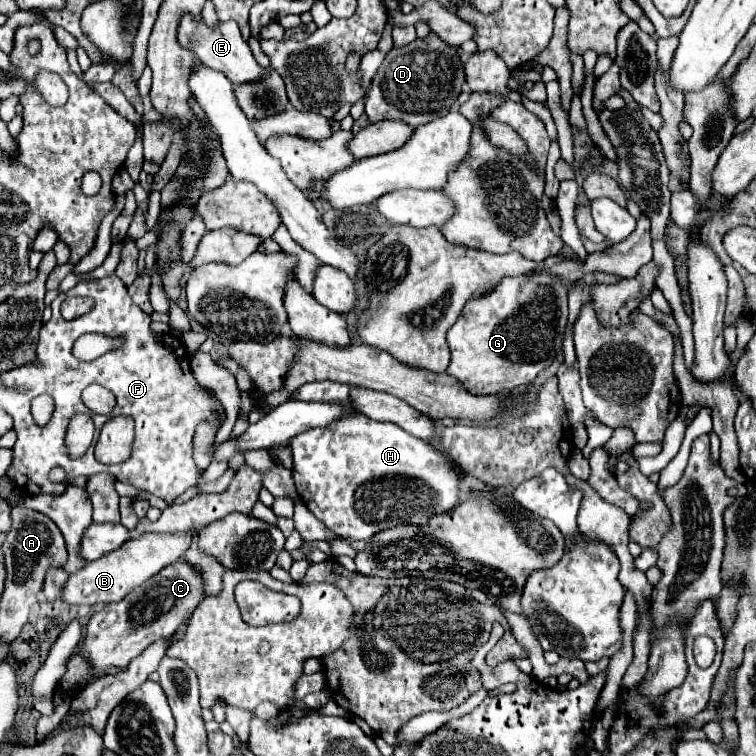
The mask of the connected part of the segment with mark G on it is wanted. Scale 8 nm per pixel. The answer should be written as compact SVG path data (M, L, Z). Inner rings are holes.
M642 216L628 240L602 254L588 254L584 266L578 264L578 260L556 254L548 256L542 262L542 268L528 276L504 276L490 292L470 298L454 326L448 330L446 340L452 360L446 372L460 380L470 394L492 394L528 384L538 372L548 368L562 350L564 330L568 326L568 290L574 280L590 278L594 270L634 278L650 260L650 220Z

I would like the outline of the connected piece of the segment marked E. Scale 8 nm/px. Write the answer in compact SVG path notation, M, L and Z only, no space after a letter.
M184 14L178 26L178 42L196 52L196 56L206 62L206 66L224 72L232 84L240 84L240 82L252 82L254 78L260 78L264 74L264 68L258 66L258 62L254 60L250 46L244 42L244 38L240 36L238 26L234 26L234 22L220 22L218 26L208 26L204 20L196 20L192 14Z

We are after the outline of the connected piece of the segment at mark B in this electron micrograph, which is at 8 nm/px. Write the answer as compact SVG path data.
M142 534L140 538L130 538L112 554L104 554L98 560L86 562L78 572L68 576L68 582L62 586L60 598L74 606L94 606L94 604L108 604L122 600L130 590L144 584L152 574L158 574L164 566L172 564L174 560L182 558L186 548L190 546L190 534Z

